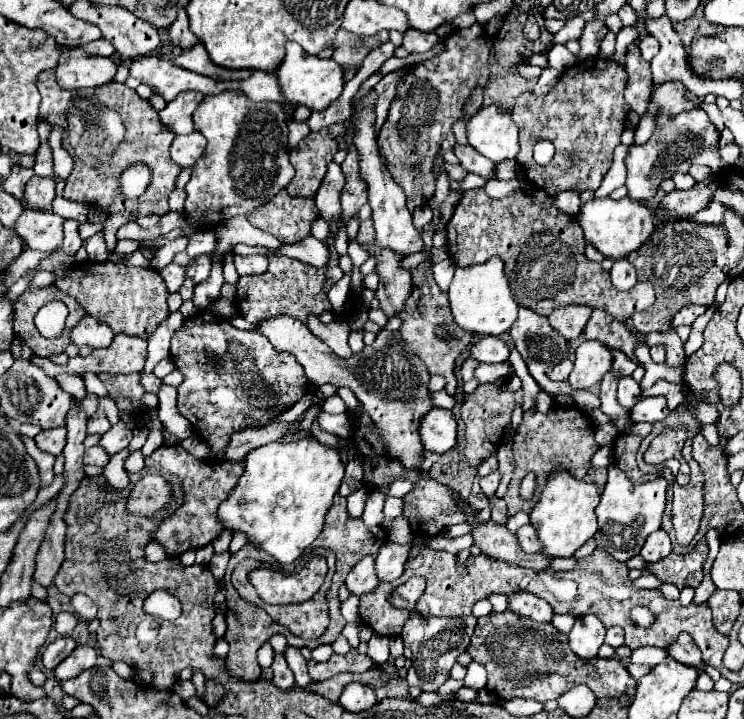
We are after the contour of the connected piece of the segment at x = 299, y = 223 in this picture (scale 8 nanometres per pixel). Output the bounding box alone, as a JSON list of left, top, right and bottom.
[247,191,319,243]

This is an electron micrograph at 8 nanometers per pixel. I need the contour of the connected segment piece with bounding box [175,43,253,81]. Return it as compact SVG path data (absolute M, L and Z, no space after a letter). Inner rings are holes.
M197 43L193 49L183 51L181 57L175 59L177 67L195 71L199 75L207 75L211 79L221 79L221 81L233 81L233 79L245 79L249 77L253 71L245 69L245 71L229 71L225 67L217 67L209 55L205 55L205 47L201 47L201 43Z

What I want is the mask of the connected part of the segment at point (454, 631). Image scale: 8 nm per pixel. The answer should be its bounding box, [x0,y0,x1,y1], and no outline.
[401,615,477,691]

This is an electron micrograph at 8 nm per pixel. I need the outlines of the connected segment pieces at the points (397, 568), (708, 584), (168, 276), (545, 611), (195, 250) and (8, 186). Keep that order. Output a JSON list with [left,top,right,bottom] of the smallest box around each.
[[375,543,411,581],[695,575,717,603],[159,263,185,293],[507,593,553,621],[186,230,217,258],[3,165,35,199]]

